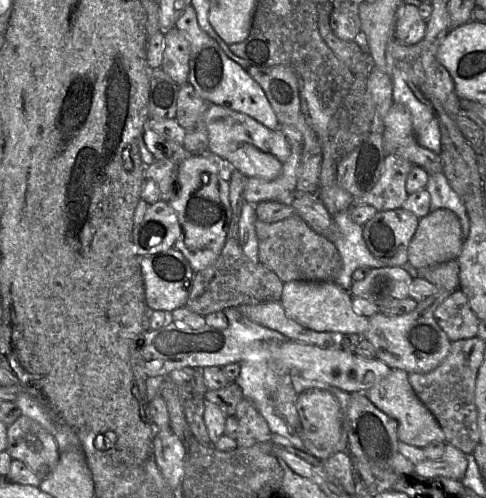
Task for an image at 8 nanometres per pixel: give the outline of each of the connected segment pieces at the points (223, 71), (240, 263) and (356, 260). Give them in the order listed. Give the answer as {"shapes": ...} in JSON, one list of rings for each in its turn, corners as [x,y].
{"shapes":[[[[190,5],[185,8],[178,18],[175,27],[188,39],[191,47],[189,83],[194,87],[198,95],[209,105],[221,105],[236,112],[243,113],[257,120],[271,130],[280,130],[280,123],[261,86],[247,73],[247,71],[230,59],[219,44],[201,29],[197,20],[195,9]]],[[[235,169],[230,178],[231,223],[224,247],[216,261],[195,273],[186,307],[204,317],[242,304],[280,302],[284,283],[277,274],[259,262],[253,262],[243,252],[240,244],[240,219],[244,205],[247,176]]],[[[353,207],[335,214],[332,218],[336,225],[336,234],[333,240],[334,247],[339,252],[342,267],[335,282],[349,290],[354,282],[353,272],[361,266],[380,268],[385,264],[368,249],[363,238],[363,226],[355,223],[350,215]]]]}

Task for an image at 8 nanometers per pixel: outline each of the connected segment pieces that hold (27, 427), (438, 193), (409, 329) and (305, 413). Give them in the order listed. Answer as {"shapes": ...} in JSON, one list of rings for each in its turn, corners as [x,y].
{"shapes":[[[[24,415],[8,426],[6,451],[12,459],[22,461],[40,480],[54,470],[60,456],[54,436]]],[[[442,171],[428,174],[426,190],[431,197],[430,212],[439,208],[447,208],[453,211],[460,220],[463,238],[466,239],[470,230],[467,210],[461,197],[449,184],[445,174]]],[[[444,288],[417,303],[414,310],[398,316],[386,316],[380,311],[369,317],[369,325],[363,336],[371,342],[377,359],[391,369],[401,369],[407,373],[427,373],[437,368],[446,358],[451,341],[437,324],[434,311],[451,294]]],[[[327,390],[298,395],[297,412],[305,437],[319,449],[332,448],[341,436],[342,415],[338,400]]]]}

